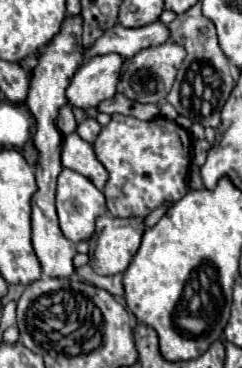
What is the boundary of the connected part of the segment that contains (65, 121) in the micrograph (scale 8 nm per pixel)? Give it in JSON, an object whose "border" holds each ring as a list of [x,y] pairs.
{"border":[[[70,106],[62,108],[60,118],[58,118],[58,128],[60,128],[60,132],[62,132],[64,136],[68,136],[68,134],[72,134],[72,132],[76,130],[76,120],[74,120],[74,114],[72,114]]]}

